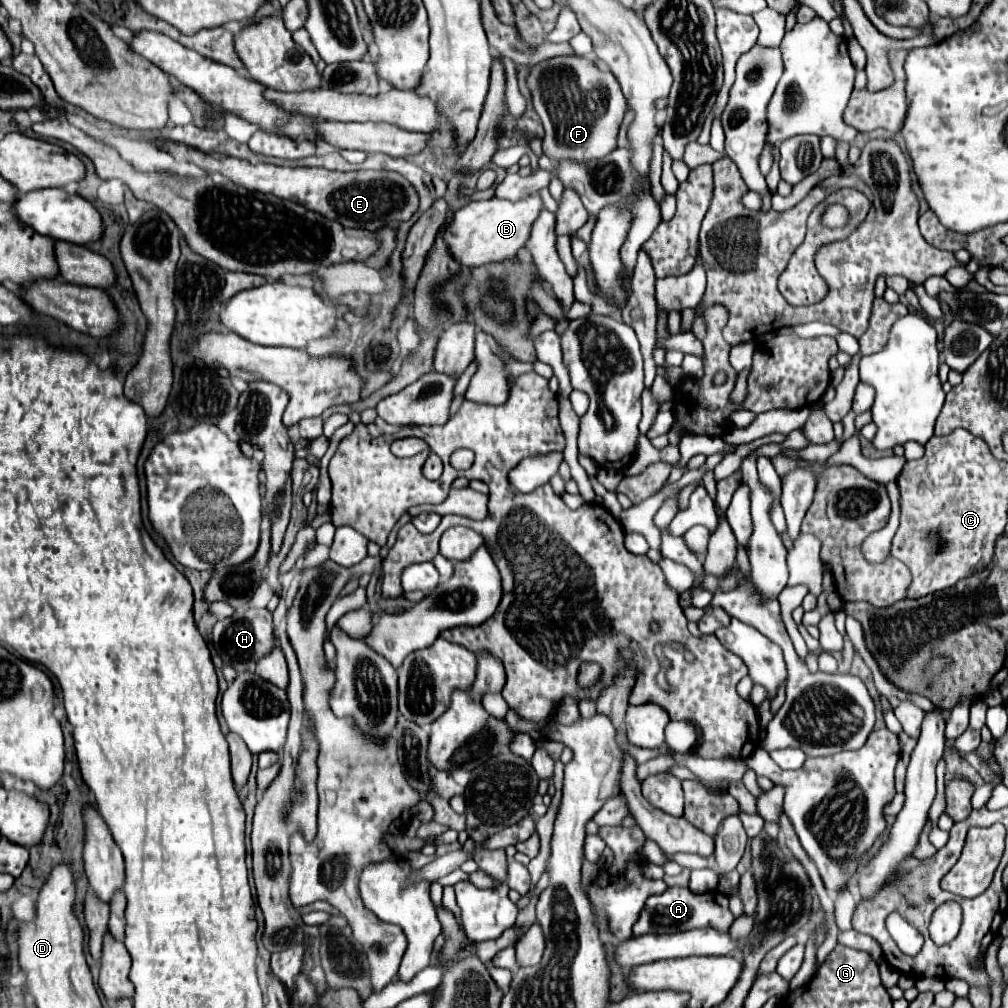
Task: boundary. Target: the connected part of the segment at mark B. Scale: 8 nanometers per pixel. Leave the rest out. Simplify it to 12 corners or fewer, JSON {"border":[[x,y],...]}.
{"border":[[541,198],[459,208],[445,230],[467,268],[525,246]]}

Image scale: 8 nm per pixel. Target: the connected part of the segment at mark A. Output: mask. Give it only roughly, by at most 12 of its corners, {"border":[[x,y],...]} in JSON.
{"border":[[723,892],[649,896],[633,934],[729,930]]}

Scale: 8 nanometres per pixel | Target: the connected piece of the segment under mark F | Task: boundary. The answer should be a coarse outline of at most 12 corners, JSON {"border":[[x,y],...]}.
{"border":[[581,56],[533,66],[543,152],[589,162],[617,148],[627,102]]}

